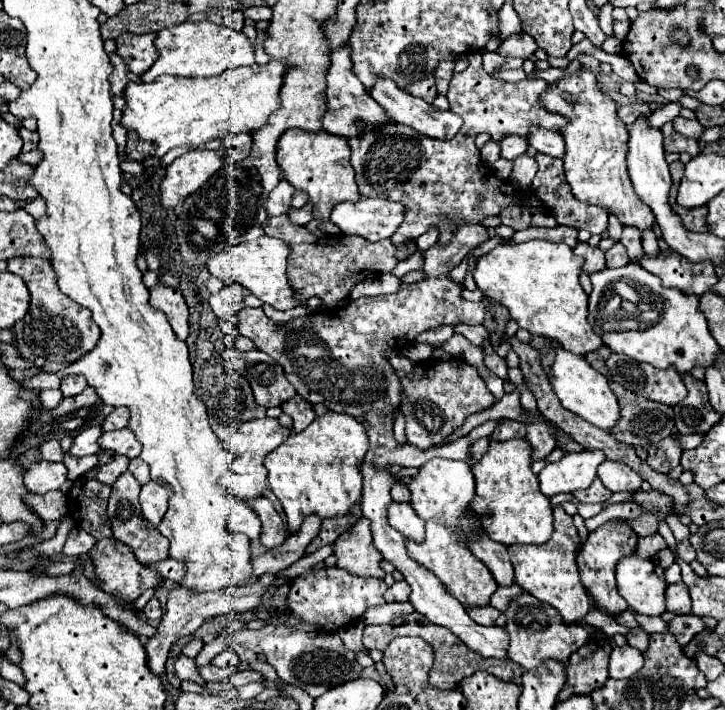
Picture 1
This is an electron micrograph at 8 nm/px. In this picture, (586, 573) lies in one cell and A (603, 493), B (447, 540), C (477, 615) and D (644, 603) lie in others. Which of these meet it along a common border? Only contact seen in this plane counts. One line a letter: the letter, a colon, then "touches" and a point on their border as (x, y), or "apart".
A: apart
B: apart
C: apart
D: touches (615, 579)

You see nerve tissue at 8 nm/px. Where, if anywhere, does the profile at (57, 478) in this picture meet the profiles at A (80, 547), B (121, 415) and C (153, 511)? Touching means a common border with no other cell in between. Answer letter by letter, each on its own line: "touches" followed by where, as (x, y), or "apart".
A: apart
B: apart
C: apart

